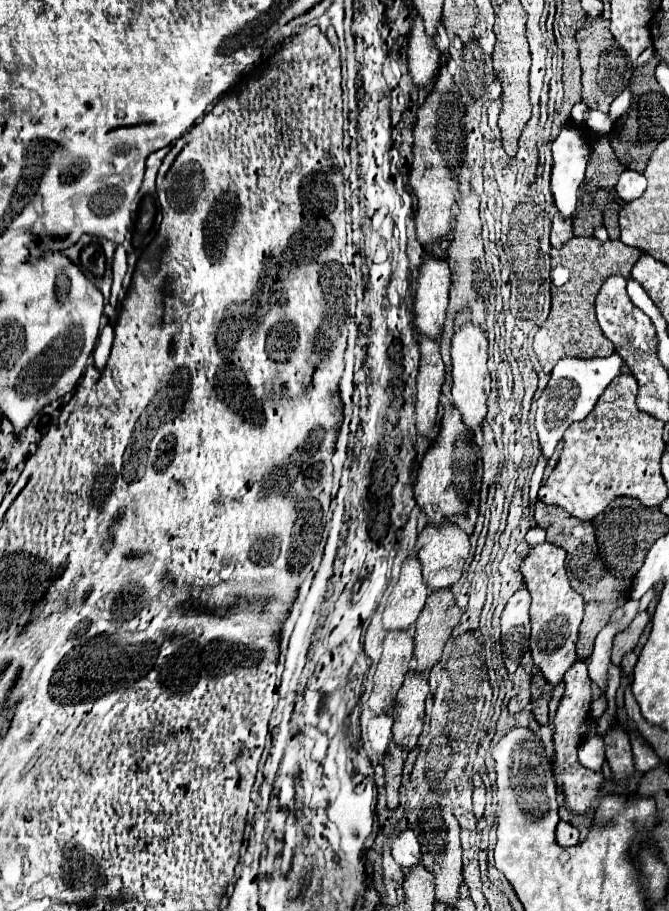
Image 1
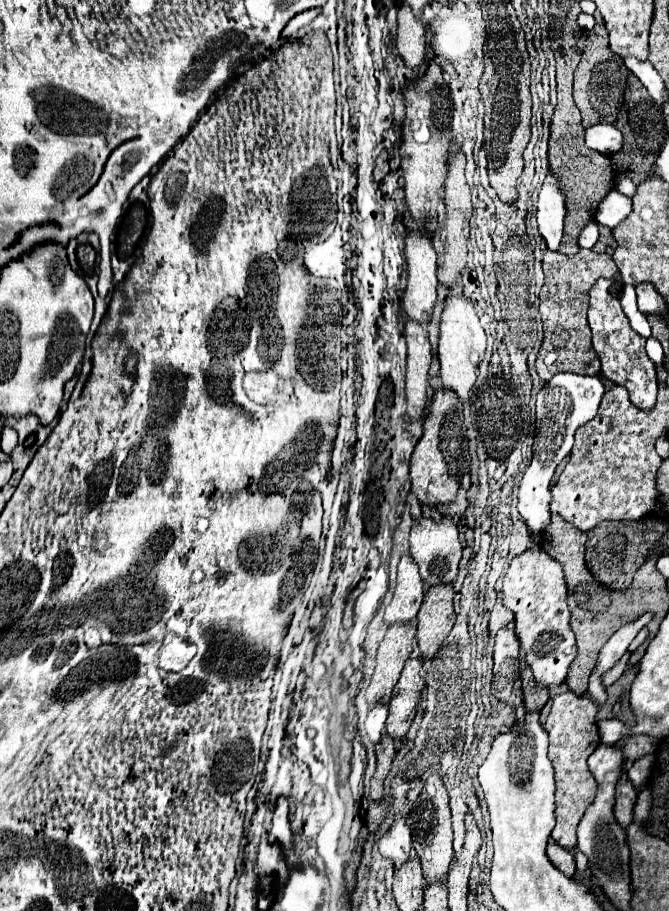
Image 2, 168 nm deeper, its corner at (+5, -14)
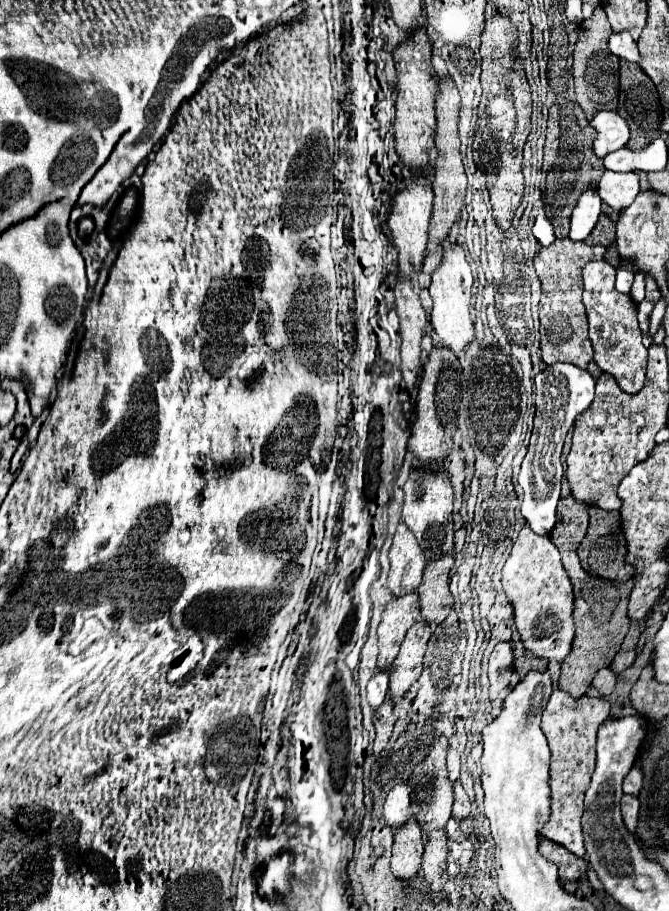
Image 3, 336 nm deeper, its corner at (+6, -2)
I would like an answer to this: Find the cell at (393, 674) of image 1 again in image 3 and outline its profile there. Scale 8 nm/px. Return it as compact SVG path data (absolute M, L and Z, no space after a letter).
M410 592L406 596L394 596L386 604L382 622L378 626L378 638L380 638L378 668L380 670L390 668L406 636L406 630L416 622L418 616L420 616L420 602L416 592Z

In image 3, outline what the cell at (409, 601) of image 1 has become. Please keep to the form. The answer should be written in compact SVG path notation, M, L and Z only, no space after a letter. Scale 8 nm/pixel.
M404 524L398 526L388 560L390 560L388 588L392 590L394 596L410 594L420 586L426 558L408 526Z

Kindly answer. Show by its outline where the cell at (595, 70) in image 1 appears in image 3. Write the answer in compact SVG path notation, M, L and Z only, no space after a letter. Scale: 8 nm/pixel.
M596 6L594 16L584 20L578 28L578 42L574 48L574 88L576 88L576 102L584 108L588 120L594 118L600 110L616 110L618 106L618 56L608 52L608 36L612 28L608 24L606 12L602 6Z

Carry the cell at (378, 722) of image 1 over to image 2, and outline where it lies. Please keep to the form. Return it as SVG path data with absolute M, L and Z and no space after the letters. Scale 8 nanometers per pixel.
M377 704L375 708L371 708L371 712L365 720L365 732L373 744L379 744L383 730L385 730L385 720L387 720L387 706Z

